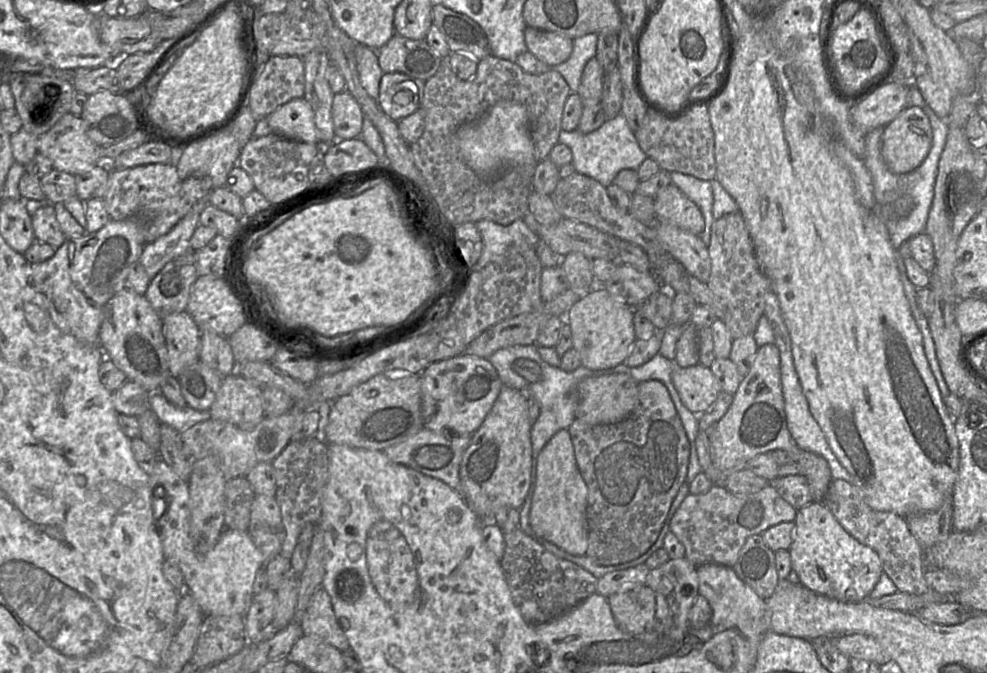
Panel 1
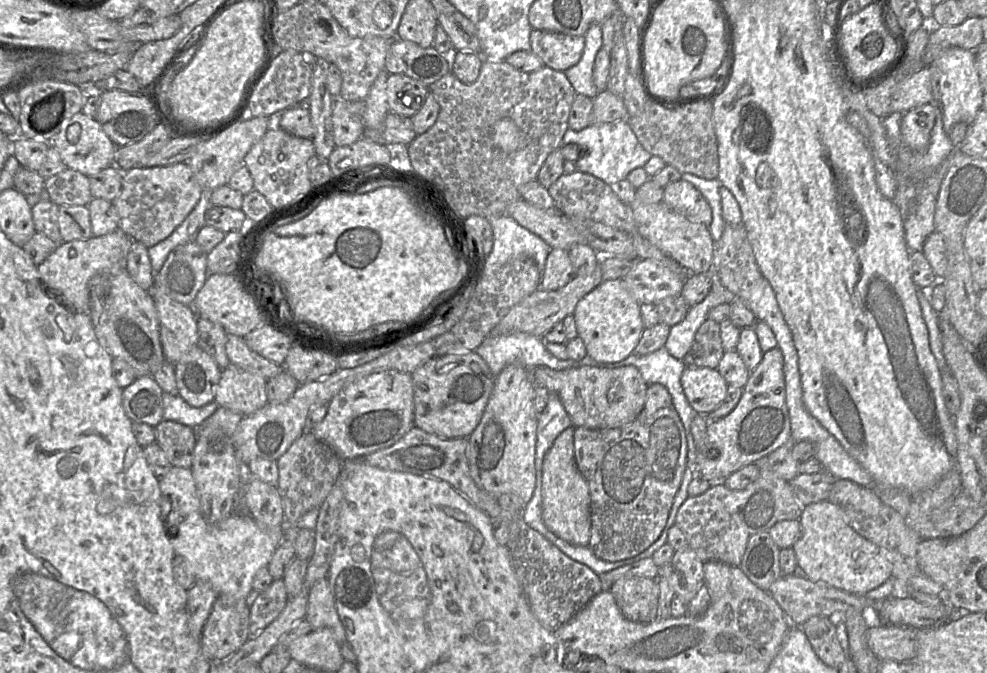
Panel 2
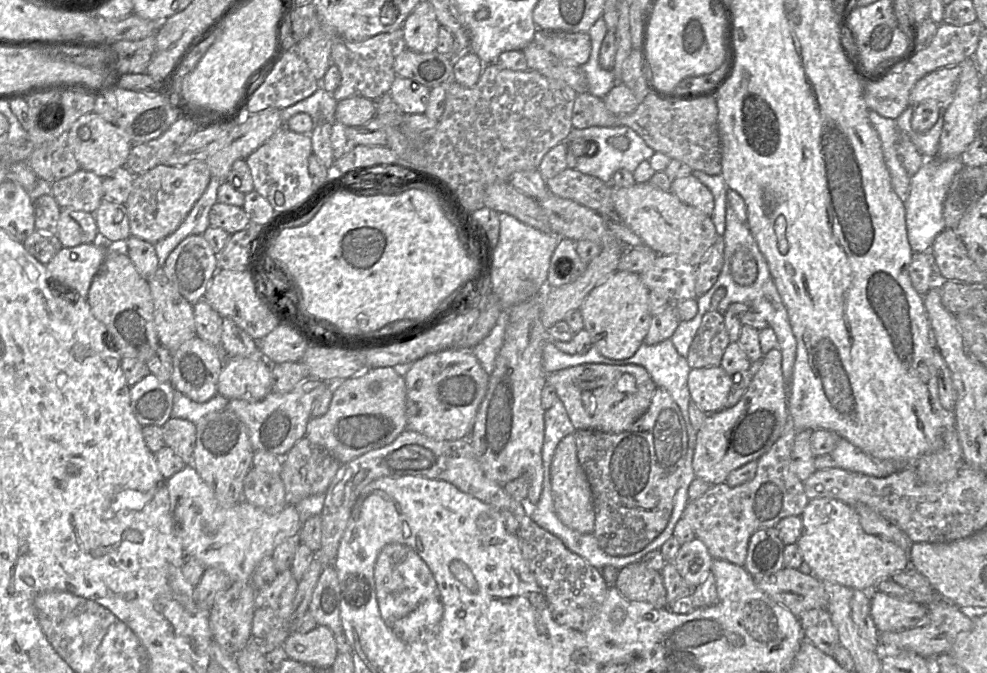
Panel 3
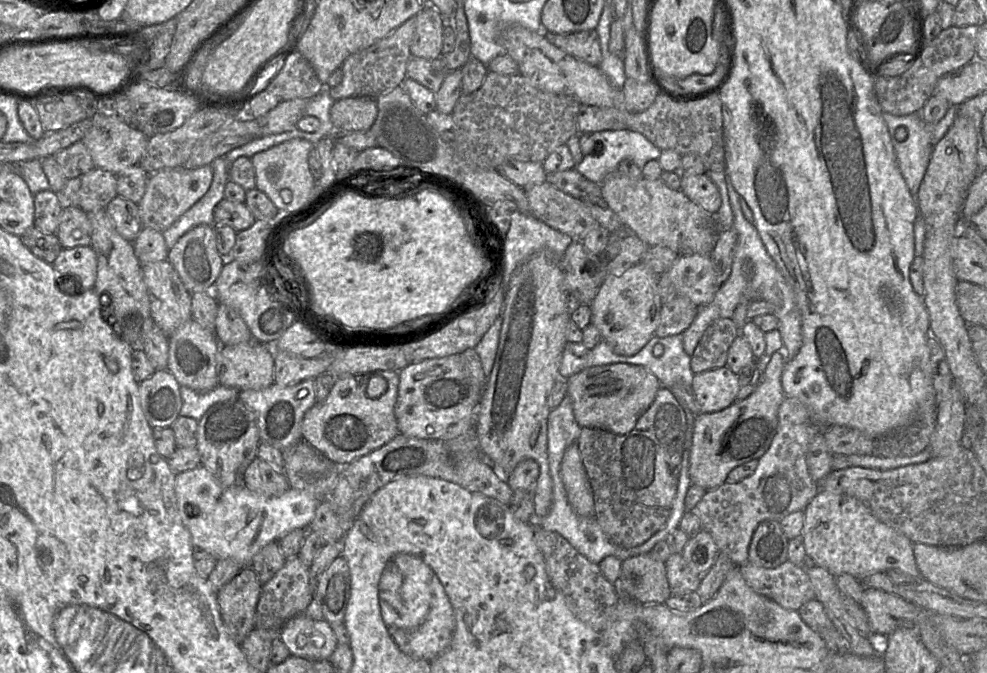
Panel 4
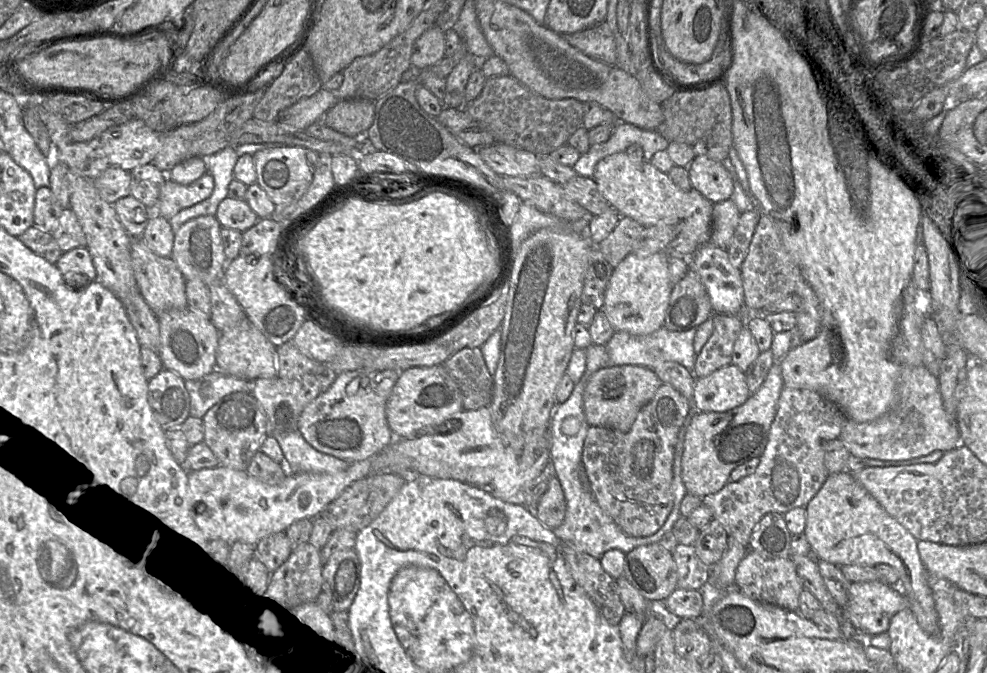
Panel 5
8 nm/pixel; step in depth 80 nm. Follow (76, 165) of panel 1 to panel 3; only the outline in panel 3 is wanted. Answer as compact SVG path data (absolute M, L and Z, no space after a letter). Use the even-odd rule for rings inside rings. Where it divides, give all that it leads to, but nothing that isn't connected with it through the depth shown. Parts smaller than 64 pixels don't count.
M94 112L81 116L71 126L66 135L66 144L73 152L80 169L91 171L100 177L123 167L132 148L132 144L120 128Z

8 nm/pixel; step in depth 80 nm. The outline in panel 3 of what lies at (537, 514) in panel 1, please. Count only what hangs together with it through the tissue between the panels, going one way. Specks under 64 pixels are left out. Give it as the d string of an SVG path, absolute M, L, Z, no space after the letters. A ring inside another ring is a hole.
M575 433L564 437L557 445L550 465L550 481L555 512L559 520L579 533L592 533L595 525L593 494L578 460Z

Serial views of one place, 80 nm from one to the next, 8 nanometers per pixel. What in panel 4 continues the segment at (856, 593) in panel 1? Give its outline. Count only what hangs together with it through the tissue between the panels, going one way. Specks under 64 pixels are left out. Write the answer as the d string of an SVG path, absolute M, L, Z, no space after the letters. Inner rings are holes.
M820 490L804 509L801 538L807 557L833 576L846 573L861 581L873 573L896 569L915 580L922 579L913 543L878 520L865 504L853 497Z

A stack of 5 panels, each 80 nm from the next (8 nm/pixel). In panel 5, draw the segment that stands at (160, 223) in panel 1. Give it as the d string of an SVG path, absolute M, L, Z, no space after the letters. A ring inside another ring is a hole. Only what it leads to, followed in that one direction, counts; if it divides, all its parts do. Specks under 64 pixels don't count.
M208 172L189 185L181 185L167 178L158 200L157 215L170 220L180 211L209 198L214 189L214 179Z

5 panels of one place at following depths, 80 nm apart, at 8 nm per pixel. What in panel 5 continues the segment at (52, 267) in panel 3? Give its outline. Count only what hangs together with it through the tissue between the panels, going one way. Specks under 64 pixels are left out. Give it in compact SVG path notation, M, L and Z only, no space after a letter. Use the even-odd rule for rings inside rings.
M87 247L63 252L55 265L60 270L67 286L68 283L90 285L97 279L96 269Z

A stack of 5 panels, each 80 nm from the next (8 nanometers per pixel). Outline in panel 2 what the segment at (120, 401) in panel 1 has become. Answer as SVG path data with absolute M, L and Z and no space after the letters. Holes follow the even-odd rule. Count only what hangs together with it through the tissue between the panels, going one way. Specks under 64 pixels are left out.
M152 376L137 377L122 389L122 405L132 422L153 427L163 421L163 390Z

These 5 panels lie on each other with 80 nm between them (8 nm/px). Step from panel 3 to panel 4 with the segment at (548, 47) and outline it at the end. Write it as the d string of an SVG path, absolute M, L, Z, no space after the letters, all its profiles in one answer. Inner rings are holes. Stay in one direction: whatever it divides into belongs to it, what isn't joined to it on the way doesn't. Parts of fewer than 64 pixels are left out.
M595 29L566 34L544 32L544 35L553 45L589 64L599 66L602 60L599 38Z

